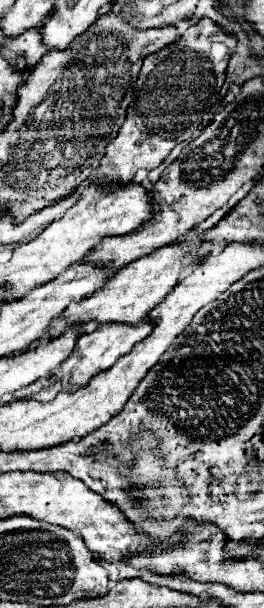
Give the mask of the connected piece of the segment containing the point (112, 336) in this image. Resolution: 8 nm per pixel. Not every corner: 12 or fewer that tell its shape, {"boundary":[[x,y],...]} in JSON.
{"boundary":[[106,323],[80,335],[56,369],[62,391],[110,369],[152,323]]}

